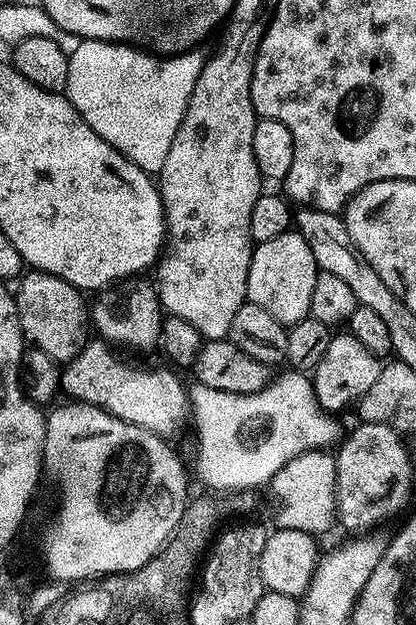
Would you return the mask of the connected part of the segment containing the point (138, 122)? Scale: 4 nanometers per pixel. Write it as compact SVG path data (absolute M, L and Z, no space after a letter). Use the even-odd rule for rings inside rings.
M81 39L78 50L74 50L68 57L64 92L74 110L78 110L78 114L84 117L94 134L114 146L114 150L137 164L143 172L159 174L166 162L166 154L170 154L174 134L178 134L178 126L188 113L190 94L206 63L205 54L196 51L200 50L185 50L163 56L124 42Z

